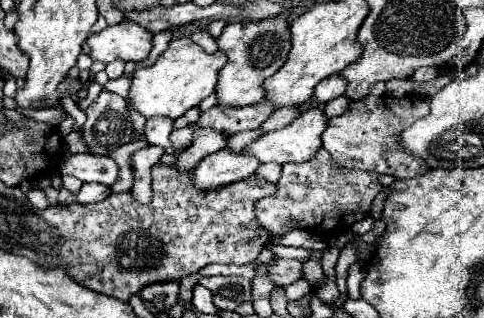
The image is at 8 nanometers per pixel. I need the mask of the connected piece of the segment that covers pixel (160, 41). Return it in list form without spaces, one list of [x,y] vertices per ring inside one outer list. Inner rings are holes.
[[[167,30],[155,33],[153,35],[152,50],[147,59],[137,63],[137,69],[150,67],[151,65],[153,65],[158,57],[165,51],[165,49],[167,49],[169,42],[172,40],[172,37],[173,33]]]

